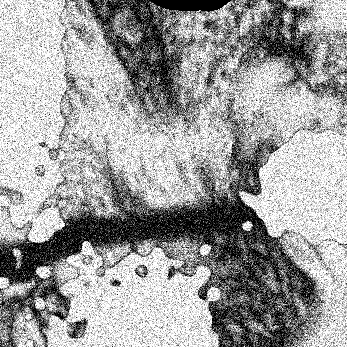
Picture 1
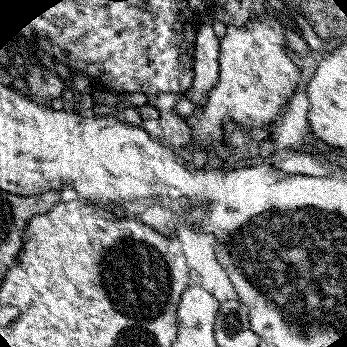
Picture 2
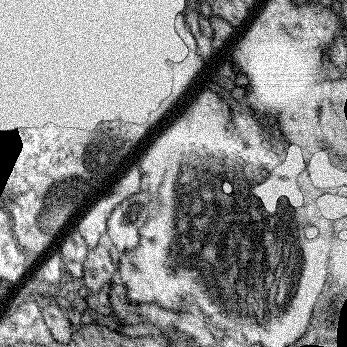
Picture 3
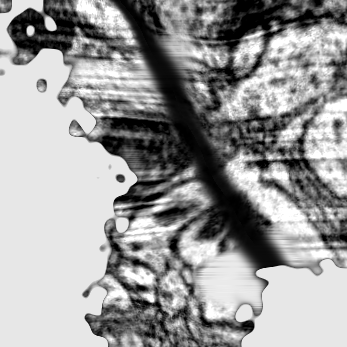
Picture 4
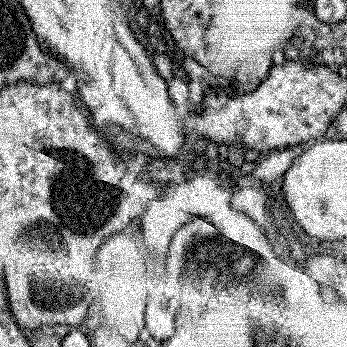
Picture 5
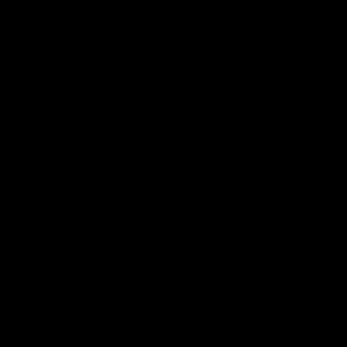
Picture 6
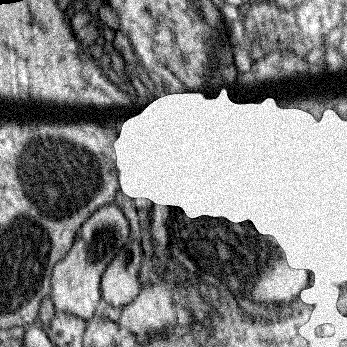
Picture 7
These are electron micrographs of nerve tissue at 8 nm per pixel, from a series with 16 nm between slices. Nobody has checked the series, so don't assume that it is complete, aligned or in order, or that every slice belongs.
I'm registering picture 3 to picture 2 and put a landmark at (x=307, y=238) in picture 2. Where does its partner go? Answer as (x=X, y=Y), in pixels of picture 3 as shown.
(x=246, y=196)

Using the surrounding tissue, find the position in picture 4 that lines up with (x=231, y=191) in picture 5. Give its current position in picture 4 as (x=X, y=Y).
(x=259, y=167)

